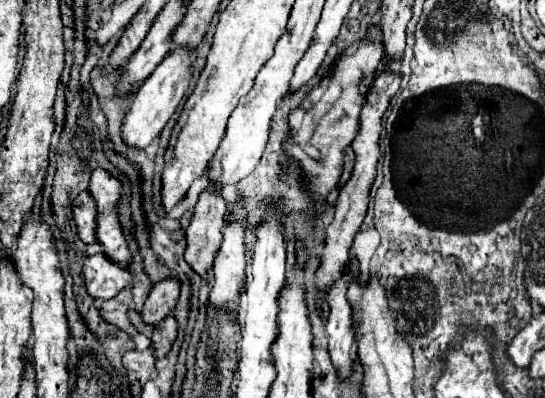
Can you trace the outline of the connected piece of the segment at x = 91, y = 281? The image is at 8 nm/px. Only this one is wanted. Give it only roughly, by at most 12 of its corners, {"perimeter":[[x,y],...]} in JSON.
{"perimeter":[[105,254],[83,264],[87,294],[109,300],[133,278]]}

